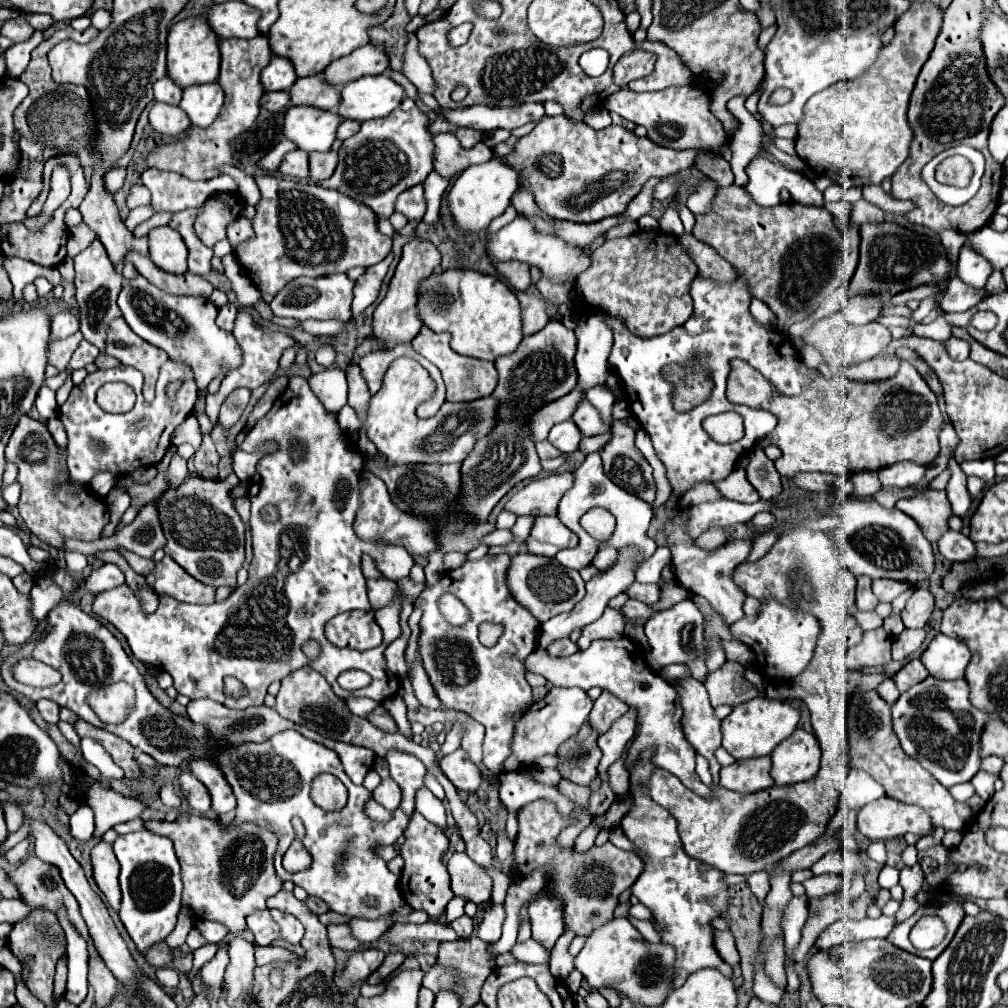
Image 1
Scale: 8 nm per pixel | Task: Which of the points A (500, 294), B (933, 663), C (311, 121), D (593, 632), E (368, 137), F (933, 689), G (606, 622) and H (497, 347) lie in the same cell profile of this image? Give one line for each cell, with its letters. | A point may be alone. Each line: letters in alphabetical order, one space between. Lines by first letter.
A H
B
C
D G
E
F

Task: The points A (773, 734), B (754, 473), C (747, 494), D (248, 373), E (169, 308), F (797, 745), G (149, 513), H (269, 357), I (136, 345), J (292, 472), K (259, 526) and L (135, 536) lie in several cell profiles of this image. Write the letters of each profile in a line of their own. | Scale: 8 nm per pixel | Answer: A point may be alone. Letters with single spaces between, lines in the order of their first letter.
A
B
C
D H
E
F
G L
I
J K

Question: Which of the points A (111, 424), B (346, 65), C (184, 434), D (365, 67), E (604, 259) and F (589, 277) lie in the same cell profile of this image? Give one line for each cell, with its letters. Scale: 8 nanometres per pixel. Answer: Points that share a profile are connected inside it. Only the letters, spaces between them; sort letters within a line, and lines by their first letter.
A
B D
C
E F

